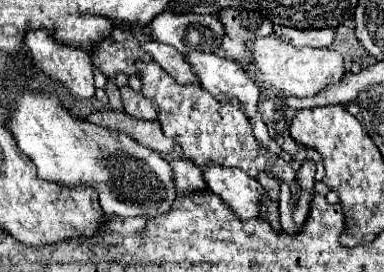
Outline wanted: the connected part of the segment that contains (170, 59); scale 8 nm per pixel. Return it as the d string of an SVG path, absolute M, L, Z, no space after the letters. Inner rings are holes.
M150 40L150 42L140 42L140 46L142 46L142 50L146 50L148 54L152 54L154 60L156 60L166 72L170 72L170 74L176 78L176 82L180 82L180 84L200 84L200 82L196 80L196 74L192 72L192 68L188 68L186 60L182 58L180 52L176 52L176 48L172 48L172 46L168 46L168 44L154 42L154 40Z

